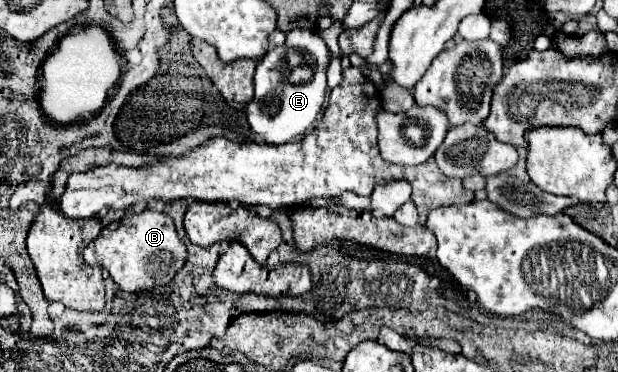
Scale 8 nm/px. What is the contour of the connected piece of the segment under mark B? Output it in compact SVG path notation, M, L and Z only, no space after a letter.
M144 209L142 213L128 213L106 225L100 235L86 245L82 255L86 263L106 269L124 291L140 291L170 283L172 277L184 267L188 251L176 233L172 217Z

